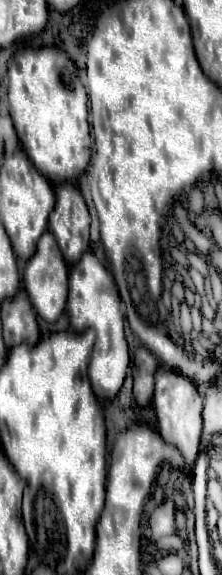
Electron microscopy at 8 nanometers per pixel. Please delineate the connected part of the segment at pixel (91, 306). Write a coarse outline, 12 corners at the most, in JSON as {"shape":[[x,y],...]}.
{"shape":[[93,250],[69,268],[71,328],[97,338],[99,400],[123,386],[129,350],[113,274]]}

